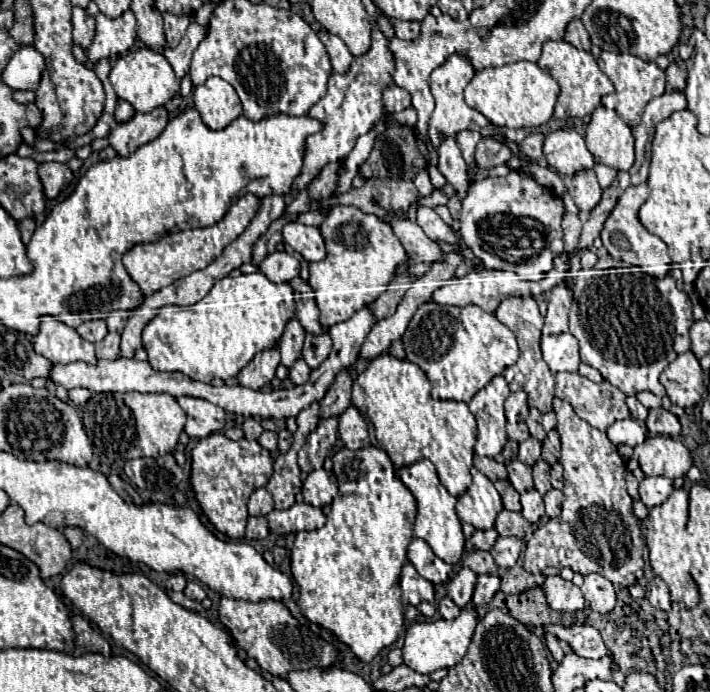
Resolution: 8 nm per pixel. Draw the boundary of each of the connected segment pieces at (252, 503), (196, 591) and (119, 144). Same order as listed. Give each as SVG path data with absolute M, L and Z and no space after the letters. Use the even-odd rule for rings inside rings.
M265 487L255 489L247 501L247 507L249 507L249 515L263 515L265 517L269 511L273 511L273 497Z
M189 581L183 593L185 593L189 599L195 599L195 601L203 601L203 599L207 597L207 593L203 591L203 587L201 587L199 583L195 583L195 581Z
M157 107L151 113L135 113L129 121L117 123L109 133L109 143L117 151L117 155L129 155L137 147L159 137L169 121L169 113L165 107Z

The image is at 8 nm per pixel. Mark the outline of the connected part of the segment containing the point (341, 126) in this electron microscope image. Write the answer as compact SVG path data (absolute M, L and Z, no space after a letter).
M375 29L371 33L371 49L353 59L351 69L347 73L331 73L327 83L327 95L319 99L307 113L323 123L323 129L315 135L309 135L305 141L305 159L301 171L301 185L309 185L319 171L331 161L343 161L355 147L357 139L369 133L377 121L385 115L381 93L385 87L393 83L391 71L395 71L393 55L389 53L389 41L385 35Z

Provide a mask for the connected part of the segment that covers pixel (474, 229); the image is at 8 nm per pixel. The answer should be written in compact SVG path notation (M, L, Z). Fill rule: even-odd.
M511 171L505 177L487 177L469 187L459 217L459 235L485 269L541 275L551 271L553 257L563 253L563 213L563 201L553 191L541 187L531 177Z

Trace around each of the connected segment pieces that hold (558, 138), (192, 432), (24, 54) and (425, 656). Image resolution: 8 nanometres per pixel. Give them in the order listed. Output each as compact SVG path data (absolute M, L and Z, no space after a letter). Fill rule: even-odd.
M559 129L545 135L543 153L547 163L561 175L573 175L581 169L593 169L593 155L587 151L583 137L573 129Z
M179 397L181 409L187 415L185 433L189 437L207 437L213 431L221 431L225 425L225 411L199 397Z
M21 47L9 61L9 65L3 71L3 81L11 89L31 89L35 91L41 83L41 77L45 73L45 59L43 55L33 47Z
M475 607L463 609L461 615L457 619L453 619L453 621L439 619L439 621L413 623L407 629L405 645L403 645L405 665L415 669L417 673L431 673L431 671L437 671L437 669L447 669L447 667L457 665L465 657L465 653L469 649L469 643L471 643L471 637L475 633L477 623L479 623L479 615L477 615Z

